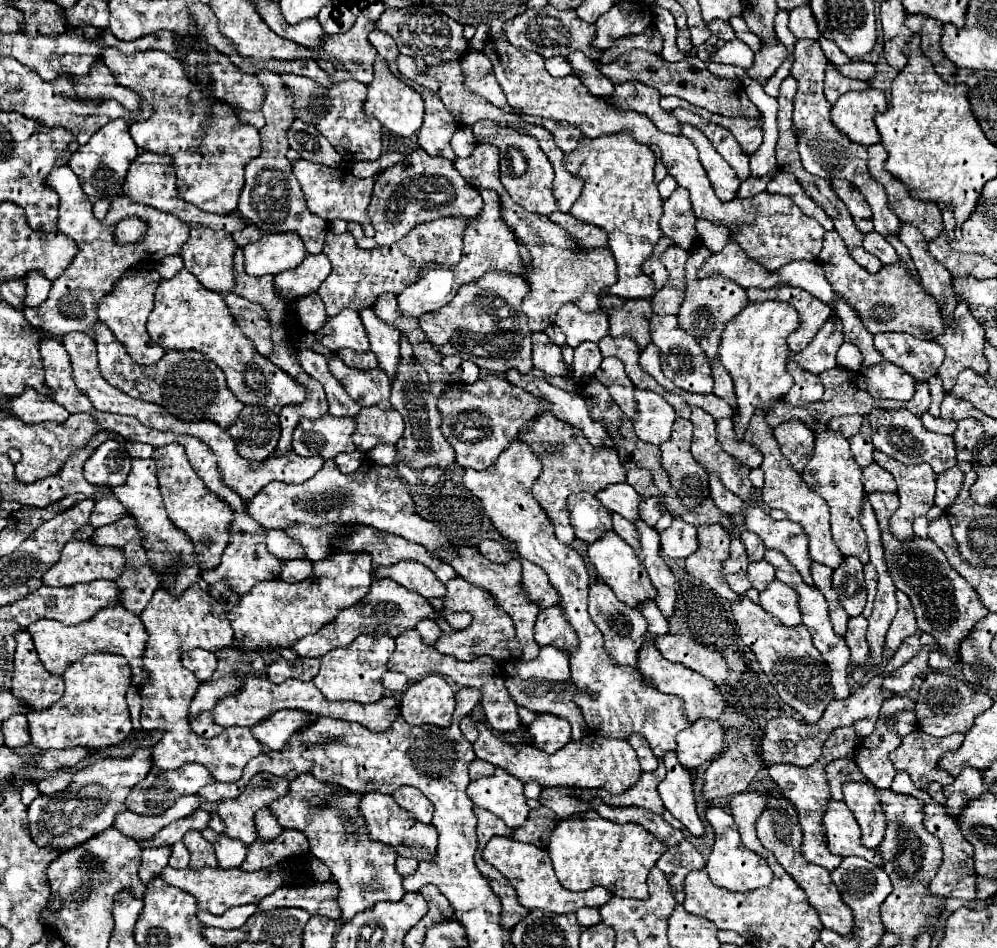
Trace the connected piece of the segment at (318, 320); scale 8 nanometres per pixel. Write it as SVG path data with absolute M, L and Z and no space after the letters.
M317 292L305 296L305 300L297 300L295 314L297 314L297 320L301 322L301 326L309 332L317 332L327 320L325 306L321 304L321 298Z

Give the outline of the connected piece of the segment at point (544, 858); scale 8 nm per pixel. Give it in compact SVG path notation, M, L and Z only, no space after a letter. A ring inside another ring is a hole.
M495 836L487 842L485 850L483 850L483 858L493 864L505 878L511 880L513 888L517 890L519 896L519 904L523 904L529 910L545 910L545 912L555 912L555 914L569 914L569 912L577 912L583 906L589 908L601 908L613 894L607 888L591 888L585 892L571 892L567 888L563 888L559 884L559 880L555 878L551 860L547 850L537 848L533 844L523 844L523 842L515 842L511 838L505 836Z

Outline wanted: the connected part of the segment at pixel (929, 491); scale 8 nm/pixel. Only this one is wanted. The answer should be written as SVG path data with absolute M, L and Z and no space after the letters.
M873 452L873 458L875 462L885 468L887 472L893 474L893 478L897 480L897 496L899 496L899 502L901 506L897 508L897 512L891 516L889 520L889 530L899 538L899 540L907 540L913 536L913 520L917 516L925 516L927 510L933 506L933 496L935 496L935 474L931 470L929 464L915 464L915 466L907 466L907 464L901 464L899 460L893 460L889 456L885 456L883 452Z

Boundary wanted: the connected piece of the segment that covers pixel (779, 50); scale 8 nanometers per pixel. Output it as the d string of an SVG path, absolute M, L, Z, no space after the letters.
M781 42L763 44L761 50L755 54L753 66L747 68L745 72L749 78L765 84L775 74L775 70L785 62L785 58L787 58L787 48Z

